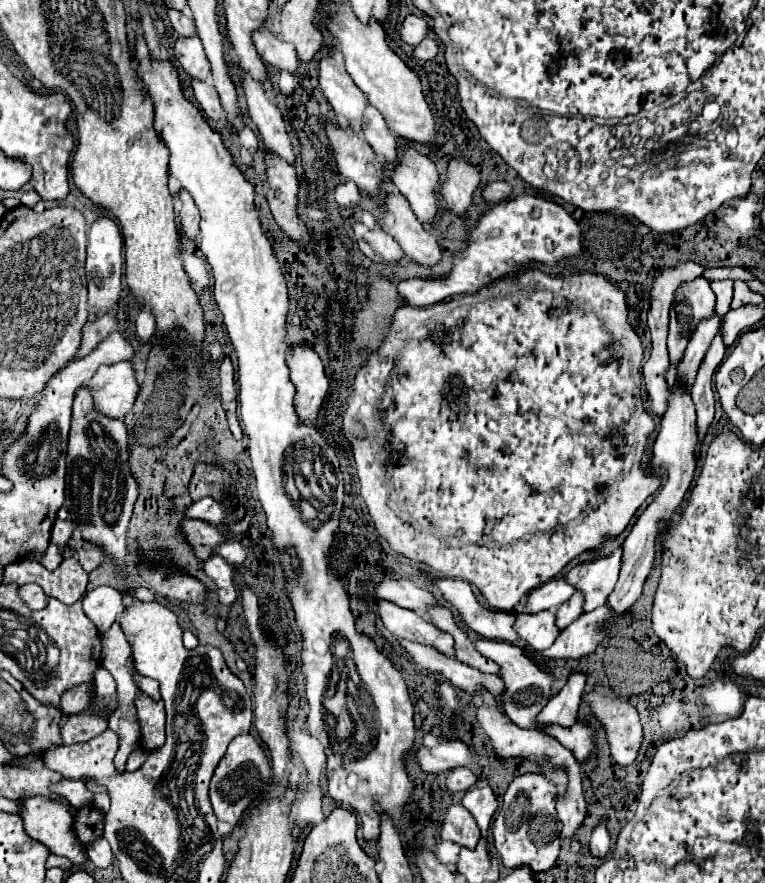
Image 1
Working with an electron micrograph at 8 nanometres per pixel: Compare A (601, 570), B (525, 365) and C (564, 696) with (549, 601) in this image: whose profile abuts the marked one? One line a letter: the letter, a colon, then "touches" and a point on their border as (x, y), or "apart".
A: touches (569, 584)
B: touches (541, 584)
C: apart

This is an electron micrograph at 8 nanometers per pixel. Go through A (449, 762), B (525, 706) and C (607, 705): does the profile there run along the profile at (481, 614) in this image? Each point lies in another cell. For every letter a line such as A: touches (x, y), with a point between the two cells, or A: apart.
A: apart
B: touches (496, 639)
C: apart

